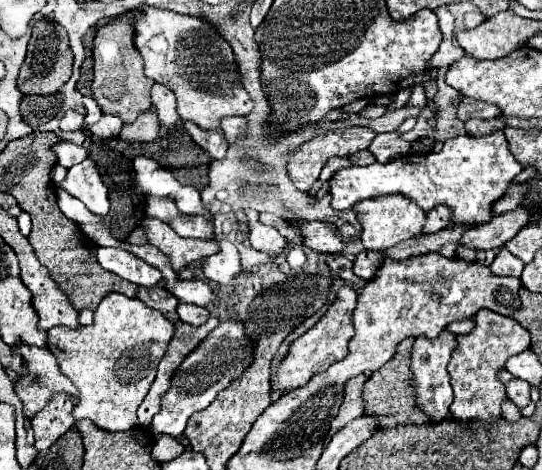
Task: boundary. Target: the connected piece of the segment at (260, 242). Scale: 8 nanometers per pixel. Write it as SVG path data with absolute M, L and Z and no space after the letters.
M248 209L246 217L250 223L250 235L248 237L250 237L250 245L254 249L270 253L270 251L284 251L288 247L286 237L282 237L274 227L262 225L258 221L258 213L254 209Z

